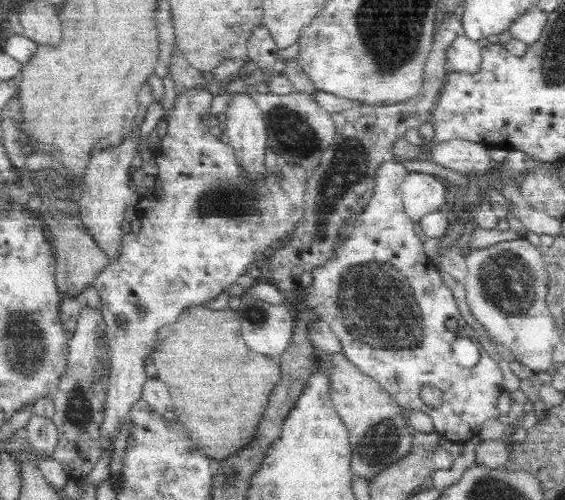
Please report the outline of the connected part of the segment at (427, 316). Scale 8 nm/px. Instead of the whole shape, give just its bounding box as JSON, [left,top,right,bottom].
[238,162,504,443]

